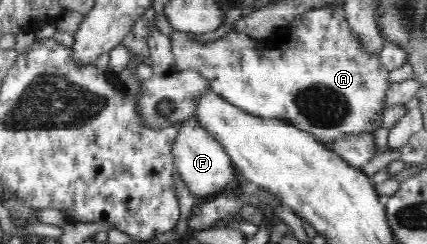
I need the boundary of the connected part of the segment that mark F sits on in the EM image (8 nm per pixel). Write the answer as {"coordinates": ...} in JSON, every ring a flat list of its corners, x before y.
{"coordinates":[[192,116,182,123,171,149,175,171,188,186,195,198,219,195,230,189,238,180,237,168,226,150,210,132,200,126,198,118]]}

